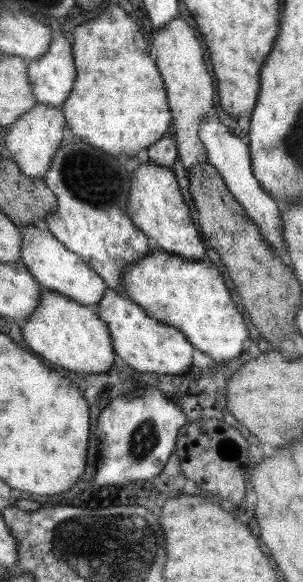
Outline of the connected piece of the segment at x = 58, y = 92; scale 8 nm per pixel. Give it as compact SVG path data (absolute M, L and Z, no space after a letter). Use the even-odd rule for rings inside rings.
M60 34L52 35L50 47L42 57L28 61L26 71L36 102L59 108L70 95L76 74L70 42Z

